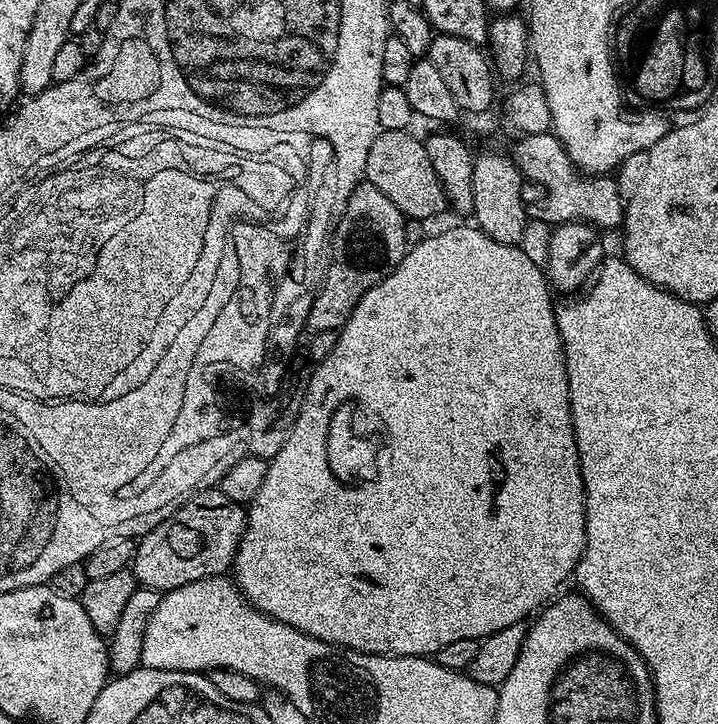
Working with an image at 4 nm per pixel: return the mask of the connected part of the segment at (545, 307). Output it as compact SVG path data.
M469 226L469 228L448 228L437 236L428 234L422 242L409 247L395 270L360 299L358 306L354 306L350 318L340 329L334 350L330 350L327 358L313 367L316 369L308 380L308 389L303 389L300 412L296 415L296 421L292 424L288 437L284 439L282 450L278 450L278 454L268 461L268 473L266 482L262 482L262 490L254 494L252 503L246 508L247 528L236 552L234 583L248 602L256 607L257 612L265 612L272 620L282 622L302 634L310 634L338 648L350 648L353 652L369 652L372 656L432 658L438 650L442 650L442 646L447 646L450 642L459 642L462 638L483 641L484 637L498 630L506 630L510 626L527 621L533 614L539 613L561 591L560 583L567 576L569 579L575 573L576 564L584 552L584 479L580 473L578 446L572 425L572 404L568 401L564 347L562 338L558 334L556 308L554 303L552 304L552 296L554 297L554 292L548 283L545 269L530 262L530 258L526 258L526 254L519 246L494 242L494 238L490 238L479 228Z

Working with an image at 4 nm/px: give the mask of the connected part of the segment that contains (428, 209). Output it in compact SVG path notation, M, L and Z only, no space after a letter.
M381 130L376 133L374 142L370 146L370 154L366 154L366 170L364 180L369 184L378 186L394 206L406 218L431 221L431 216L436 216L440 211L445 211L446 201L442 182L438 182L438 174L434 174L434 166L430 162L430 154L426 154L426 146L421 137L411 136L413 133L408 130Z

